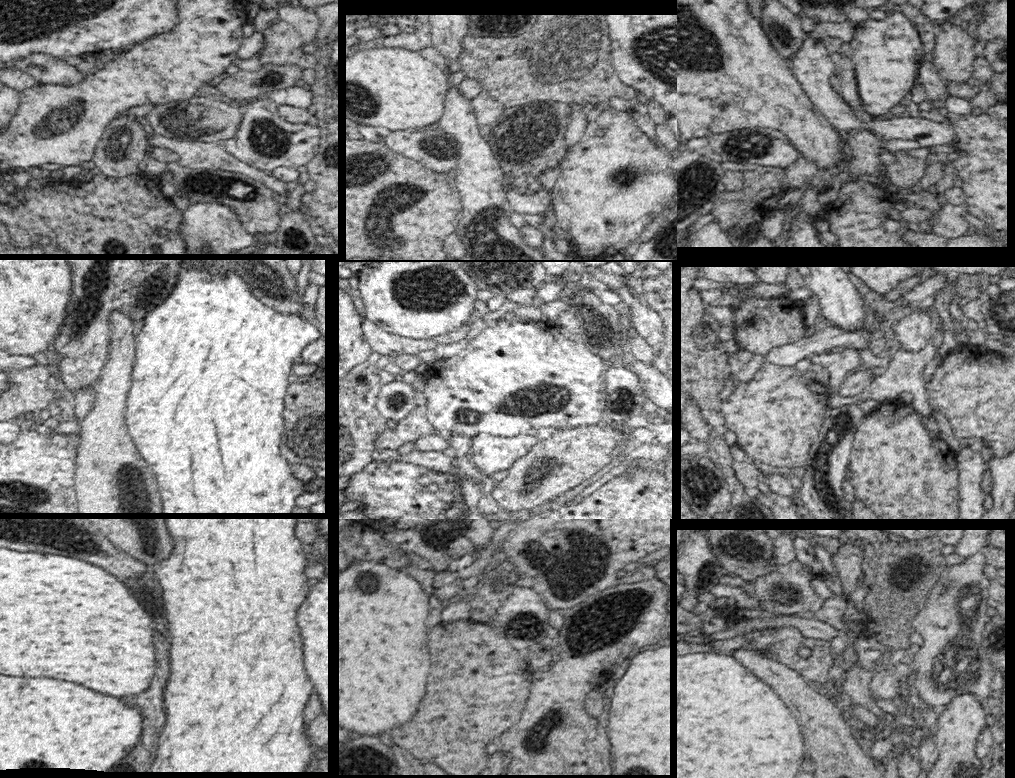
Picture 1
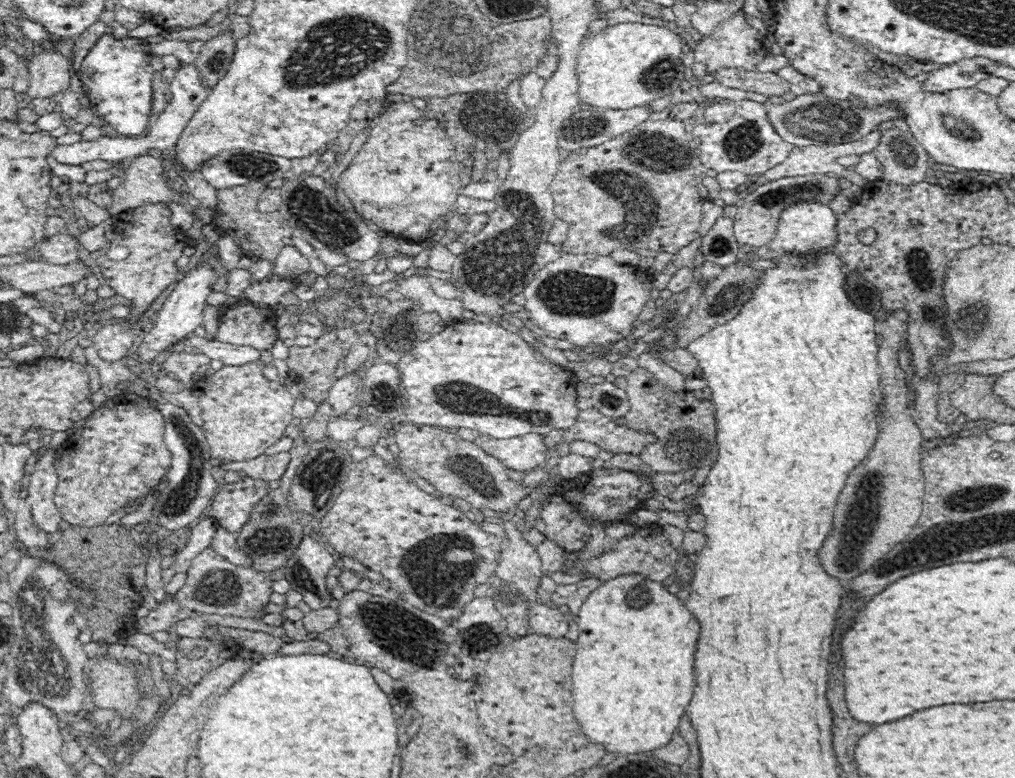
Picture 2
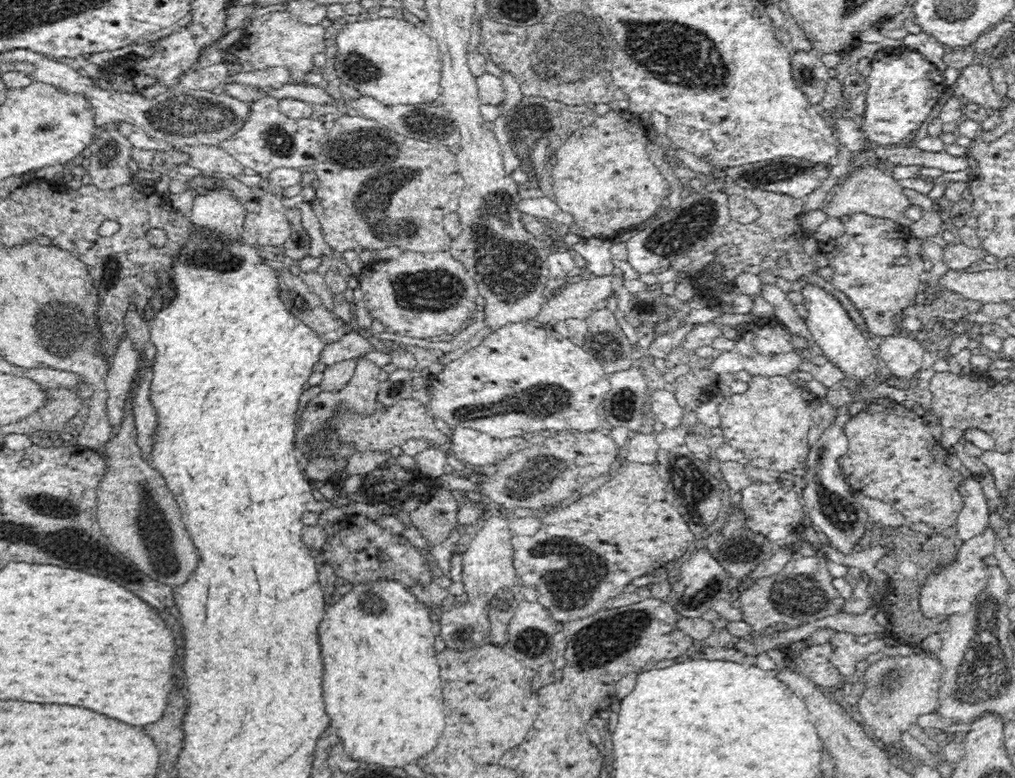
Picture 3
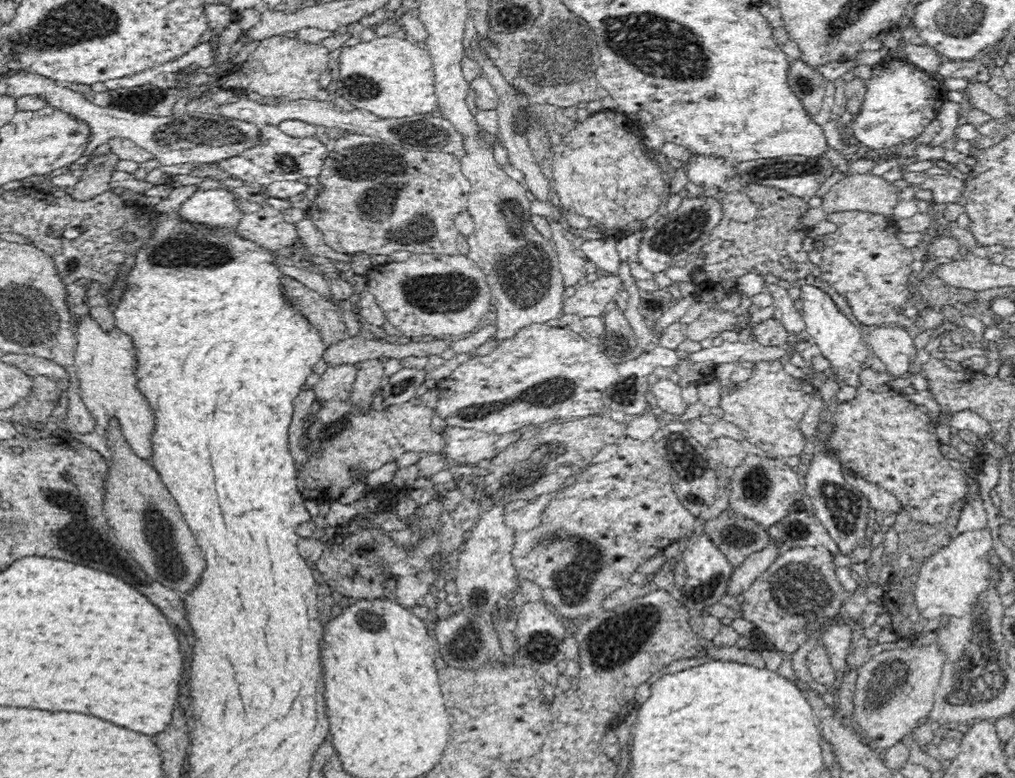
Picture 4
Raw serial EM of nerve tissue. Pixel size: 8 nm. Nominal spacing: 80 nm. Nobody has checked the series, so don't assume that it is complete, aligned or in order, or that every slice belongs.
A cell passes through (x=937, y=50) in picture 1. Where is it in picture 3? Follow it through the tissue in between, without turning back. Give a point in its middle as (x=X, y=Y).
(x=973, y=85)

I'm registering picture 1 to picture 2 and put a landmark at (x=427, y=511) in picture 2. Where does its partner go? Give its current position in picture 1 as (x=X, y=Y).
(x=585, y=511)

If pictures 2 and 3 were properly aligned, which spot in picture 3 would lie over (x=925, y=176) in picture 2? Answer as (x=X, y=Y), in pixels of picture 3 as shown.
(x=92, y=174)

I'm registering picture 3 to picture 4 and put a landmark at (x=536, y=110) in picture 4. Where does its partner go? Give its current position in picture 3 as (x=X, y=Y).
(x=544, y=110)

